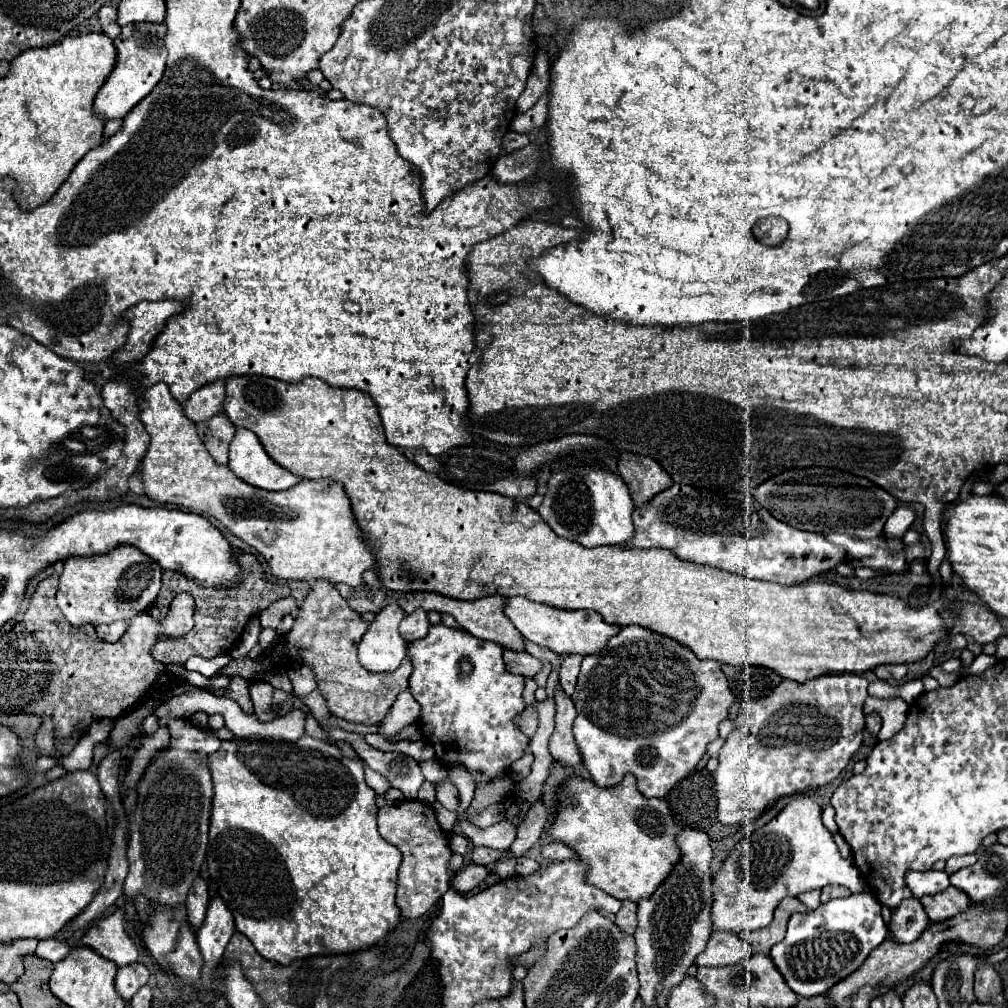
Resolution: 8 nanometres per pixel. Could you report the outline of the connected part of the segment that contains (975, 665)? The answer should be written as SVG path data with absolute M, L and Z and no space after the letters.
M980 654L974 662L972 662L972 666L970 666L970 674L982 674L984 670L988 670L990 666L994 666L998 662L998 658L996 656L988 656L988 654Z

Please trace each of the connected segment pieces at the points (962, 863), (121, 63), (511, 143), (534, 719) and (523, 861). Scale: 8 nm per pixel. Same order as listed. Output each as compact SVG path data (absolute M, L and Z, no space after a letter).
M970 854L970 856L952 856L952 858L948 858L948 862L946 862L946 872L948 872L948 874L954 874L956 870L966 868L966 866L970 866L970 864L974 864L974 862L976 862L976 854Z
M128 24L122 28L120 36L112 42L116 46L116 64L100 92L94 98L94 114L104 120L122 120L142 98L146 98L154 86L160 82L166 68L166 48L164 48L164 24Z
M508 132L504 136L504 152L514 152L518 148L524 148L528 144L528 136L526 134L518 134L518 132Z
M536 702L534 704L530 704L528 708L526 708L526 712L520 716L520 730L526 734L526 736L534 736L534 732L536 732L536 728L538 728L538 716L536 716Z
M526 856L518 858L518 862L516 862L516 874L518 876L528 876L536 870L538 870L538 862L534 862L532 858L526 858Z

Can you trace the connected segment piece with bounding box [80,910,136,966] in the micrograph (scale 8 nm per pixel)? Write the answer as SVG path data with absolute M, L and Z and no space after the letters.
M116 910L114 914L96 920L80 942L118 966L136 962L136 946L124 930L124 910Z

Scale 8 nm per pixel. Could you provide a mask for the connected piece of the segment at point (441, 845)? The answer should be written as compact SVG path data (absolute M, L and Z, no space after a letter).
M402 800L398 804L390 804L378 810L378 830L382 838L394 844L402 852L402 866L398 874L398 894L396 906L400 908L400 916L408 920L416 920L424 916L438 900L444 896L450 884L450 874L446 864L452 858L452 850L444 830L438 826L434 818L434 810L428 804L418 800Z

